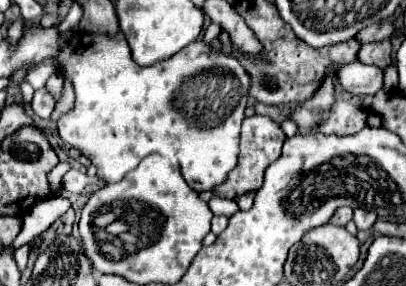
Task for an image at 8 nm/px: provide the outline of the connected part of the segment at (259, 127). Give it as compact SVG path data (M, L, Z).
M254 114L250 118L244 118L242 122L242 134L240 134L240 154L238 154L238 164L232 172L228 172L226 180L218 184L212 192L214 196L228 198L228 200L238 200L240 196L248 192L256 192L262 188L264 182L264 170L280 158L282 154L282 142L284 142L284 132L276 122L272 122L268 116Z

